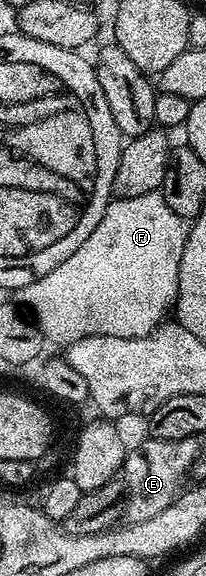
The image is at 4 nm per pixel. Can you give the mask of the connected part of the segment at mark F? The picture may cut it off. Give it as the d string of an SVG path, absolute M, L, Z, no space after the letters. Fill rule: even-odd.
M161 193L112 200L92 236L88 236L88 240L84 240L68 260L64 260L64 264L56 264L52 272L40 276L20 291L21 305L32 315L43 339L47 343L55 342L59 348L84 340L84 336L148 336L167 321L166 313L175 309L180 256L184 256L184 244L189 235L190 222L176 216Z

